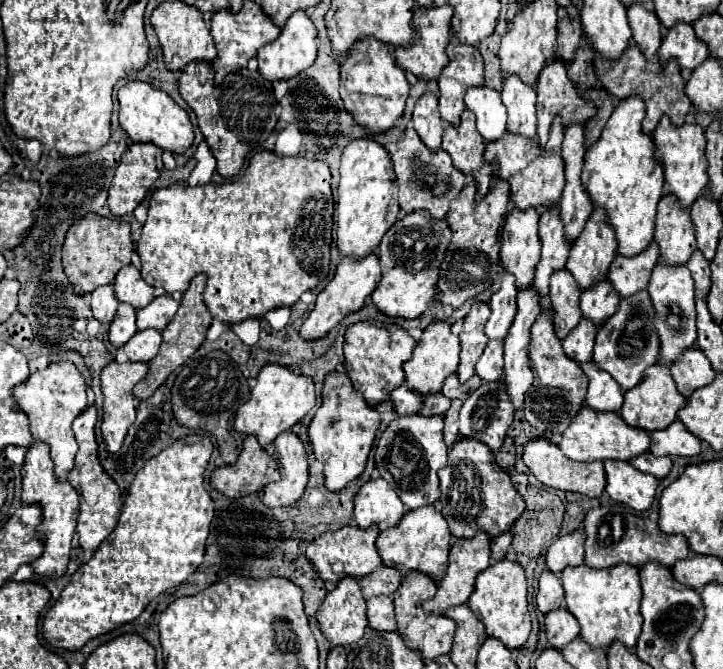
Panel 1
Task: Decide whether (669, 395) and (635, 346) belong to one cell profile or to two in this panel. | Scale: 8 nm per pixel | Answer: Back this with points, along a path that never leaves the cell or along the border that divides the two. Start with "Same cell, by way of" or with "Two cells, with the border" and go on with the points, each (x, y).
Two cells, with the border (624, 391), (630, 390), (631, 388), (633, 388), (633, 386), (636, 386), (641, 381), (641, 378), (643, 378), (645, 370), (649, 366), (658, 363)

